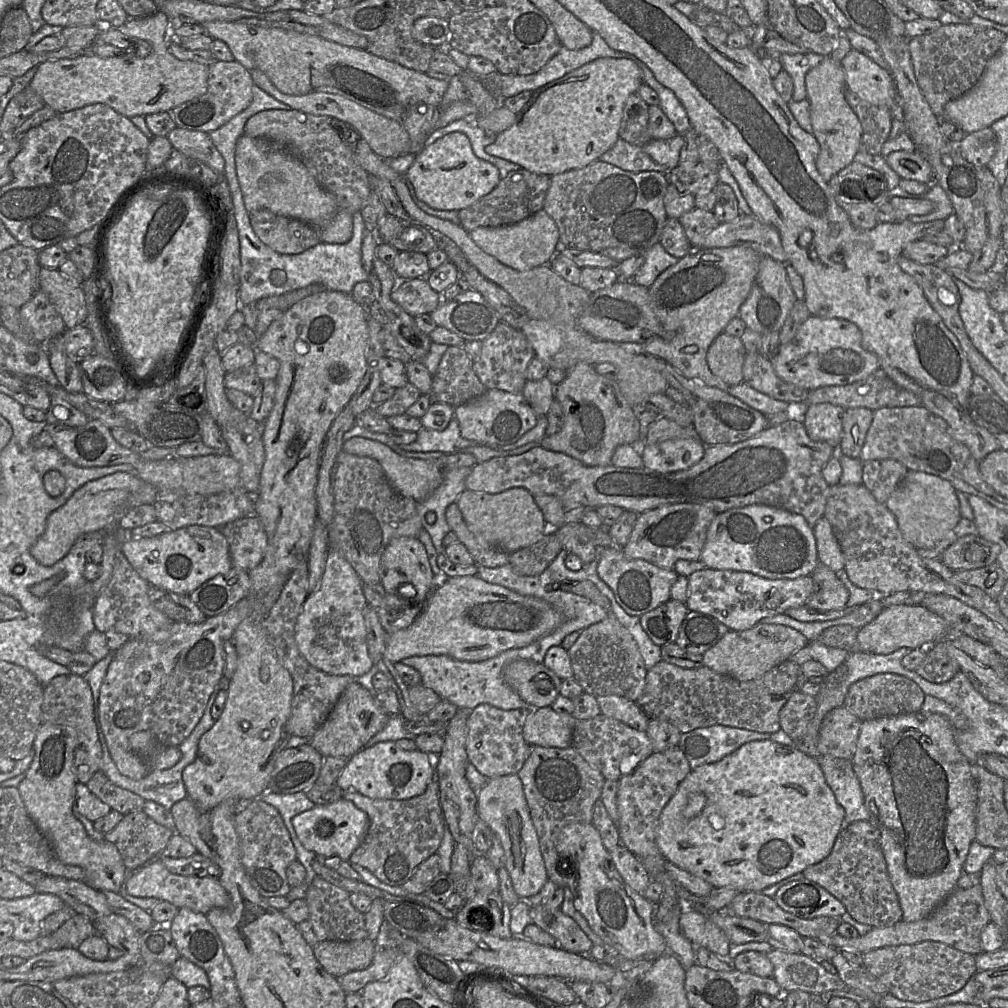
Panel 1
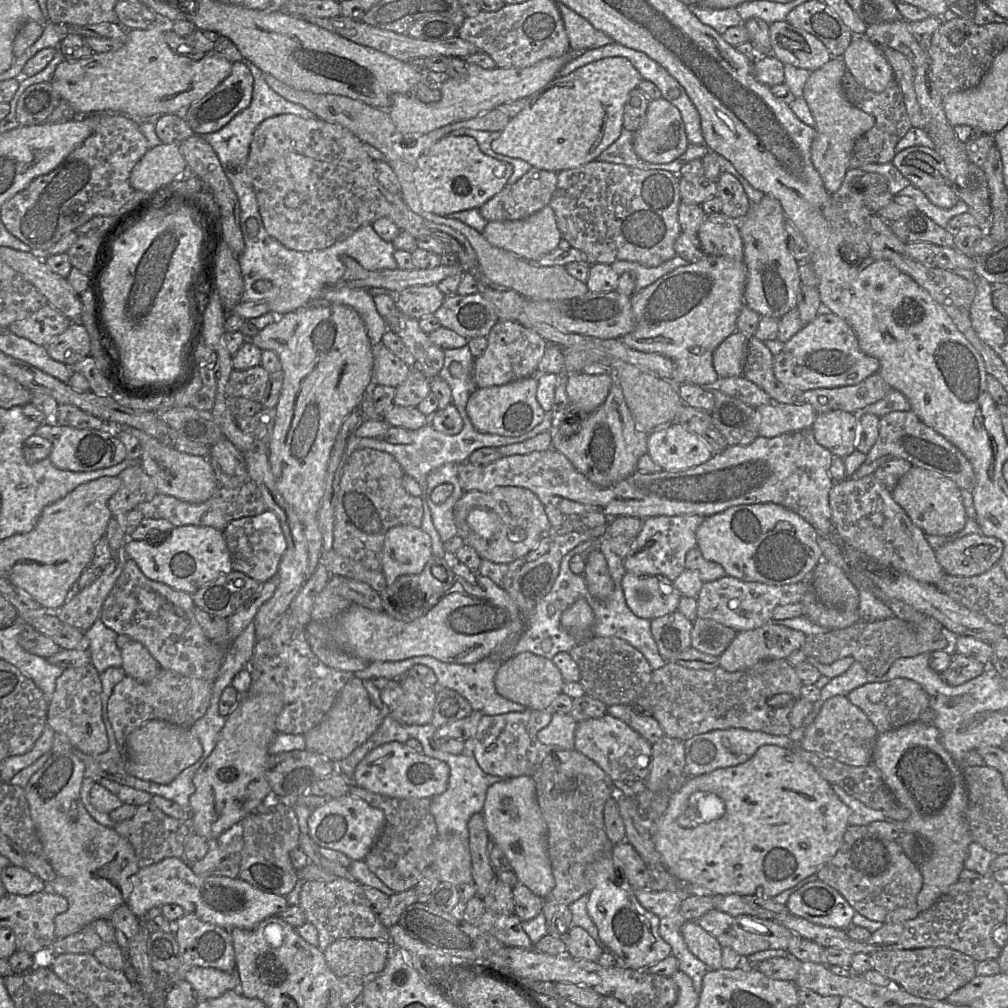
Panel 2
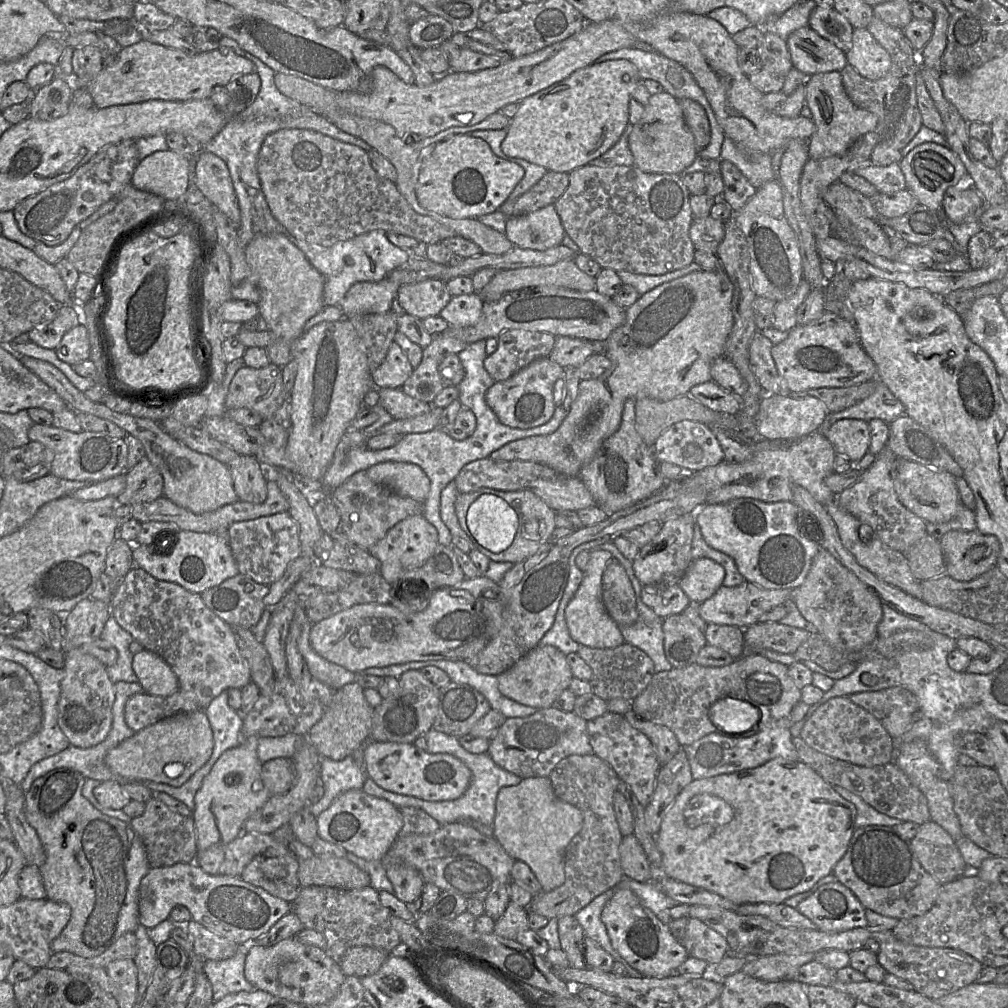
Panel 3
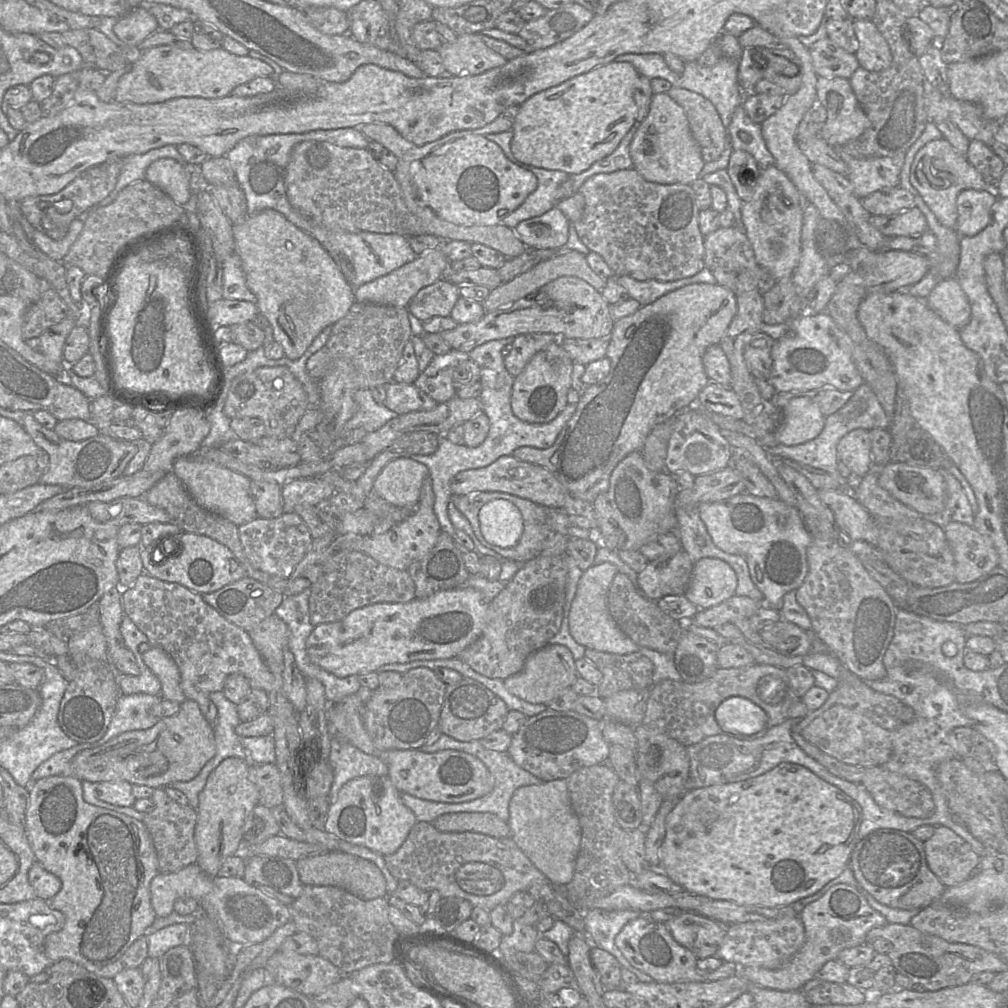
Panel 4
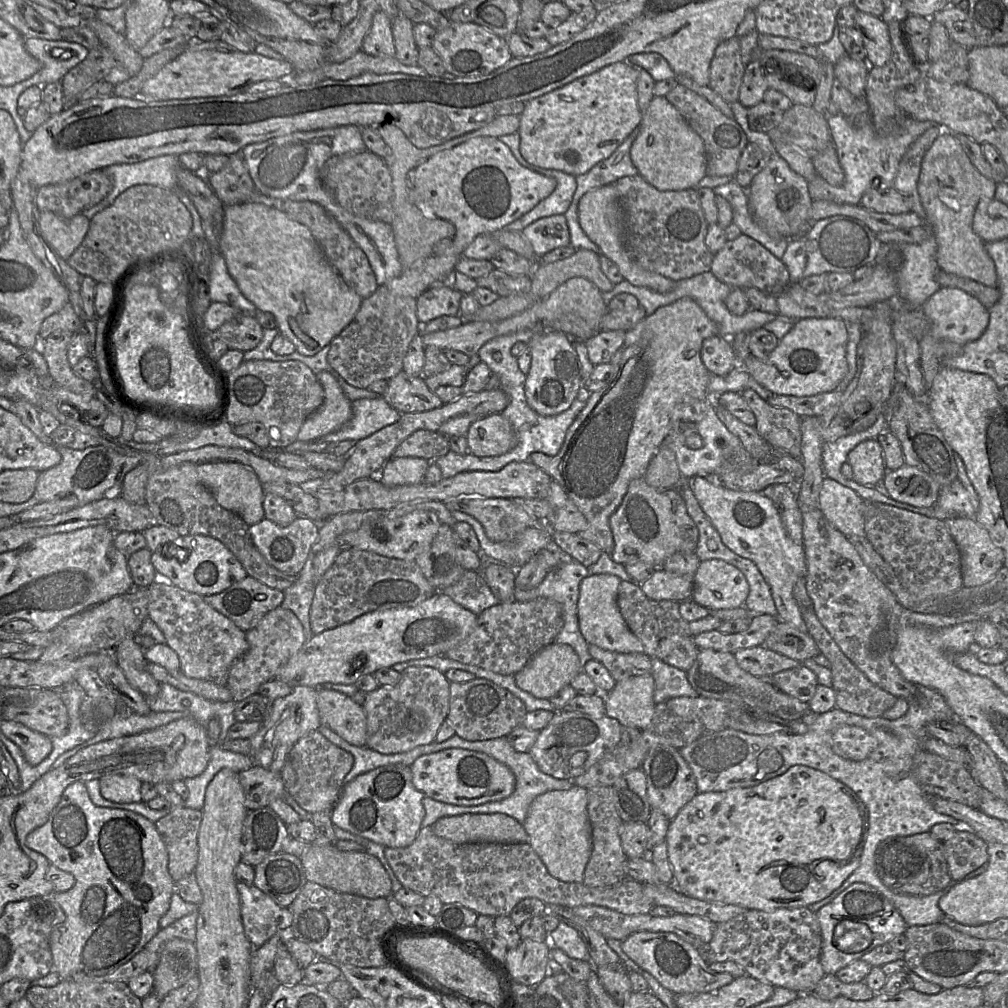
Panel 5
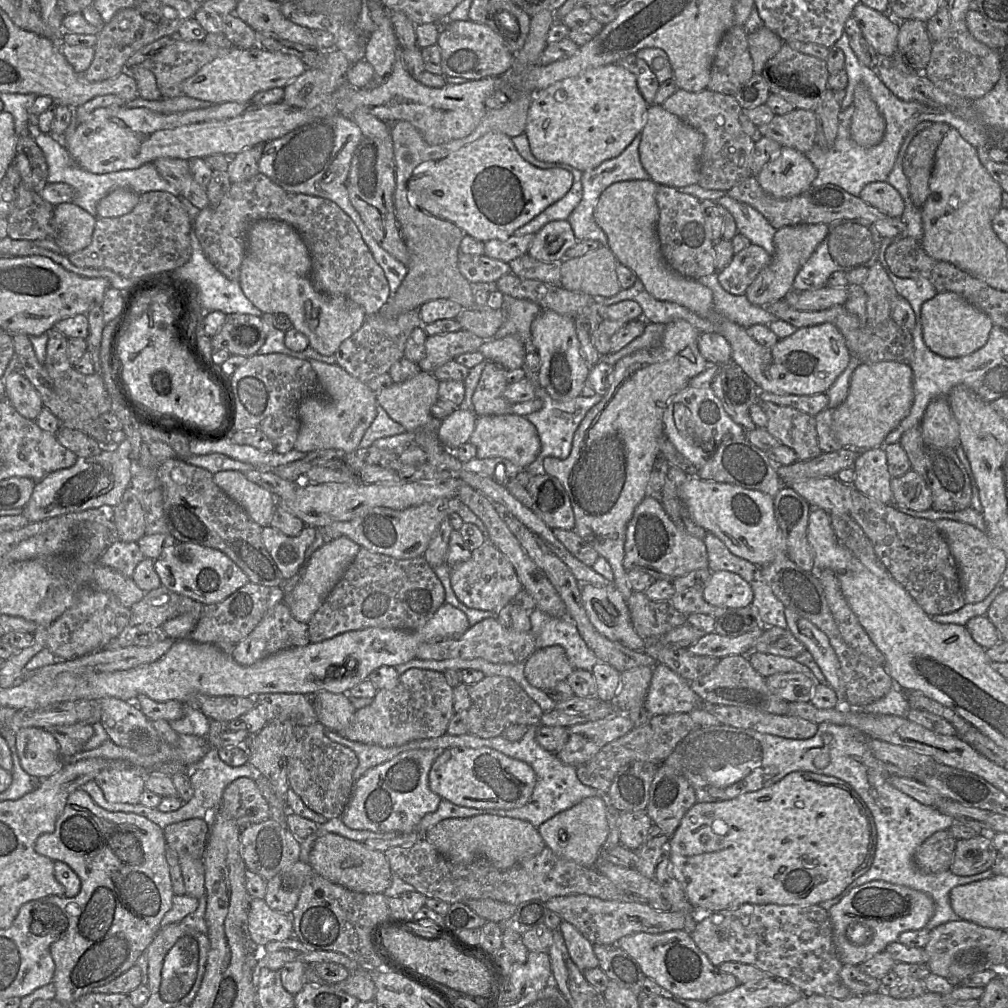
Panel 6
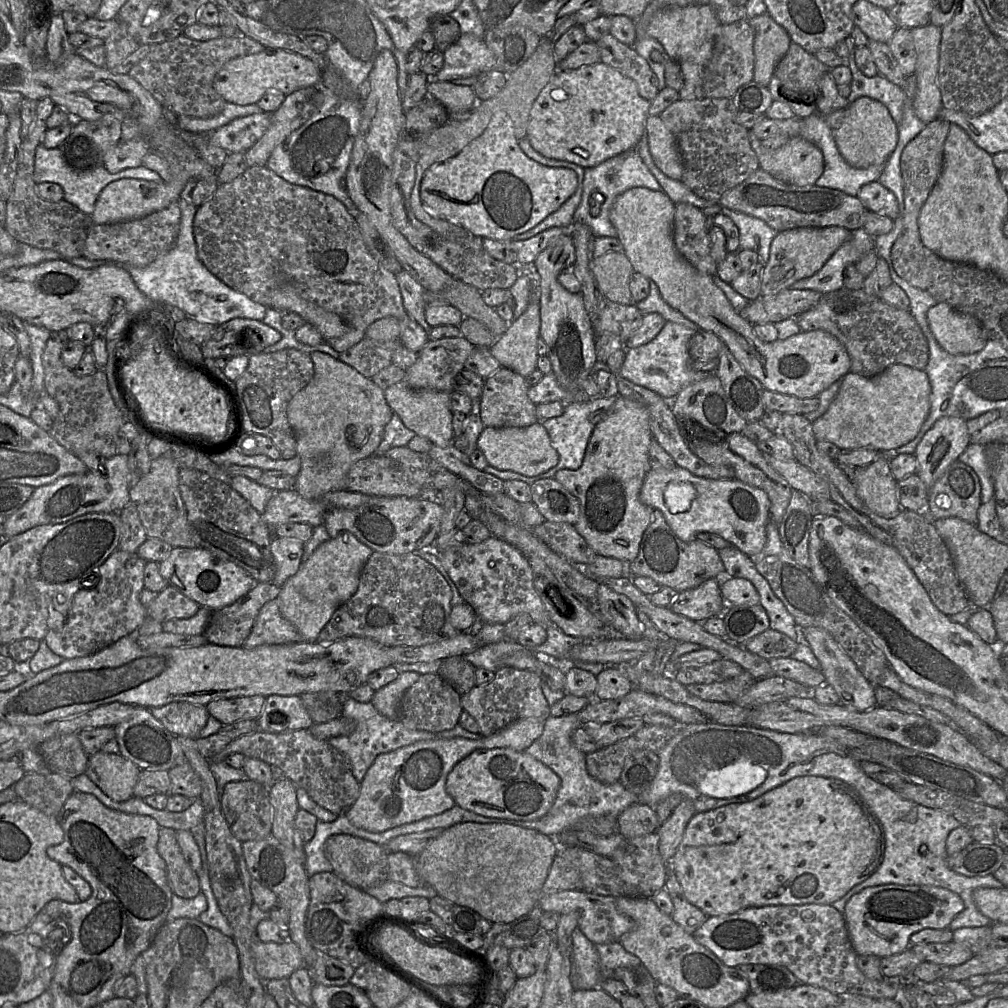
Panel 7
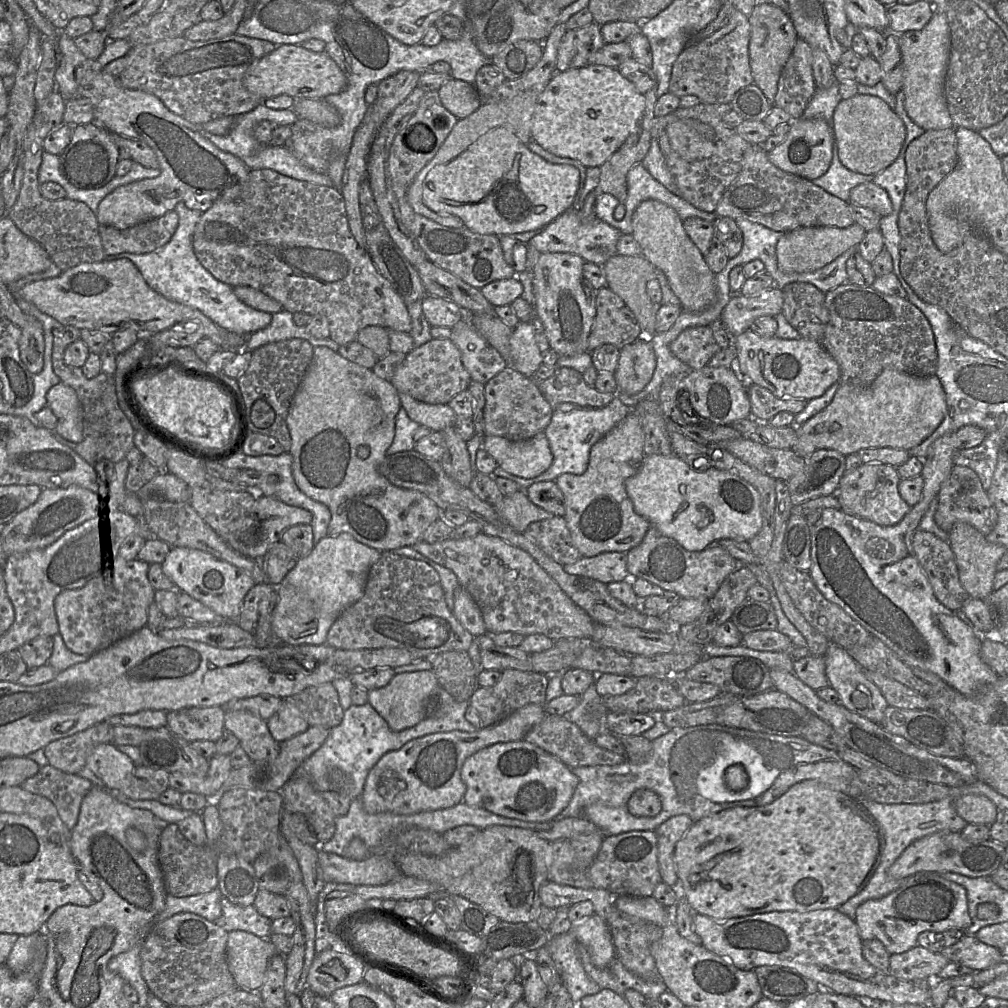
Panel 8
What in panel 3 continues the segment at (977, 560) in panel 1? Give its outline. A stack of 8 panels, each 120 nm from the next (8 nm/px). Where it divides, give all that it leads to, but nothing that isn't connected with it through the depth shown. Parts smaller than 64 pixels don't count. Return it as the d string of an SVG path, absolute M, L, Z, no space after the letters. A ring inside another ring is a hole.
M951 530L940 539L946 573L958 581L970 581L997 565L1000 543L995 535L979 531Z

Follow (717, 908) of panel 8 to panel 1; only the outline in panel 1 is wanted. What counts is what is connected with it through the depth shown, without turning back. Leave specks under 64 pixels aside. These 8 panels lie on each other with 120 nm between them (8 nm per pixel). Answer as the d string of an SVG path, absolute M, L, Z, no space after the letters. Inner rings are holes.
M772 740L751 741L741 745L721 760L703 764L692 770L679 784L675 794L663 808L656 830L656 844L669 862L711 884L714 888L730 887L738 892L762 892L765 888L788 878L826 858L835 839L843 828L844 808L838 803L833 791L825 780L824 773L815 757L793 746L786 746ZM699 802L700 812L692 818L685 817L685 810Z

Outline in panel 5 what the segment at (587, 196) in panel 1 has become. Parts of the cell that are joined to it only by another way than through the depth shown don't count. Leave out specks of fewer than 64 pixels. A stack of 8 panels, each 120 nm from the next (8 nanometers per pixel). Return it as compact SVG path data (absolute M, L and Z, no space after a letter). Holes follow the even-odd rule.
M639 174L614 183L623 217L623 244L629 255L644 269L674 281L711 270L713 254L705 244L708 223L694 188L660 191Z

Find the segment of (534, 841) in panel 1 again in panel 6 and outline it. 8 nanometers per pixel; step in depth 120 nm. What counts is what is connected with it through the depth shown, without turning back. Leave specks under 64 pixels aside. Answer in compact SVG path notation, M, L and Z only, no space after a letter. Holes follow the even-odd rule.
M605 795L587 797L573 807L546 820L537 830L546 847L558 857L572 860L585 867L594 867L608 835L606 806Z

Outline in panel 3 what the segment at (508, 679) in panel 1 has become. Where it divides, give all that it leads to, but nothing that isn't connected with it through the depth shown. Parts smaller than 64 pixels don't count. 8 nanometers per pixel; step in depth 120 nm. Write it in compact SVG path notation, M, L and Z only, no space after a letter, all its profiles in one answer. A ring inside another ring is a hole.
M551 645L536 646L511 668L497 675L498 689L504 696L537 709L552 706L557 697L569 687L572 678L566 655Z

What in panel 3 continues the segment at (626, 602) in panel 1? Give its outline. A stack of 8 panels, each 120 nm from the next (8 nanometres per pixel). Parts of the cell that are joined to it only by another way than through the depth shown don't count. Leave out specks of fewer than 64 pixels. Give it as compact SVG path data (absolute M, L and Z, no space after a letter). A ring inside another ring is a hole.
M678 584L643 585L640 598L661 618L681 614L691 602Z

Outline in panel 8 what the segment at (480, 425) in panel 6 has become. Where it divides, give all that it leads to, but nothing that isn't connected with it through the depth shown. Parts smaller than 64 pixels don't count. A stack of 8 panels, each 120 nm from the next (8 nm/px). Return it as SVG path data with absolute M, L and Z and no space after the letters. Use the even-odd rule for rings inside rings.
M544 431L521 441L483 435L482 447L496 460L500 468L522 478L539 476L553 462Z

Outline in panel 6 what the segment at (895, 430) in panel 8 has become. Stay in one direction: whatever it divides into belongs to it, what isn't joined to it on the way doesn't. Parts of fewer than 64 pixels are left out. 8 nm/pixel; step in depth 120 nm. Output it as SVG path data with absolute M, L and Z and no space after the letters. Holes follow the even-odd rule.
M895 361L862 363L851 376L847 397L834 408L833 437L843 448L856 451L884 447L887 435L909 414L913 399L913 372L909 365Z

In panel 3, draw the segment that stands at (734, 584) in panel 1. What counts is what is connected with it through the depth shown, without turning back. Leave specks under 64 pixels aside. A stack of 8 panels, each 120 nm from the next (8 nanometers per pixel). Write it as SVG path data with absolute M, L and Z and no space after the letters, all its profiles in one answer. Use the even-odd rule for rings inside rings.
M745 581L735 587L721 586L716 593L700 603L699 615L707 623L748 628L760 622L763 614L792 599L791 589L767 590Z

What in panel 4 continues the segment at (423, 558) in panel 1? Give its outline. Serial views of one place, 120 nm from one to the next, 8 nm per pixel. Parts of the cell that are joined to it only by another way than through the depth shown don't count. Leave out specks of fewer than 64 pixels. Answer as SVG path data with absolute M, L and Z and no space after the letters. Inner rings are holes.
M428 476L422 485L420 498L414 511L402 522L382 534L371 534L354 541L353 550L360 551L378 563L406 570L412 563L423 559L436 545L441 526L434 513L435 495Z

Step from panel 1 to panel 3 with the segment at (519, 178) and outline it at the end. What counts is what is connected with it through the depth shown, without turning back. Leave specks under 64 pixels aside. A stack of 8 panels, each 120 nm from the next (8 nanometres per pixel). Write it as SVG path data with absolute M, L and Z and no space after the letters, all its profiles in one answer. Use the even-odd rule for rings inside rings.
M547 171L527 192L516 200L506 200L499 208L507 217L519 216L554 204L565 192L569 174Z

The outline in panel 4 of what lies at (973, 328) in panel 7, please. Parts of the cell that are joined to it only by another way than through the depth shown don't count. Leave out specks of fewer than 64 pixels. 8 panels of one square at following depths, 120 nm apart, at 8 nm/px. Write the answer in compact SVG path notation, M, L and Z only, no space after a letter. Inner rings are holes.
M955 277L940 280L927 297L927 304L943 320L959 330L970 320L968 298Z

